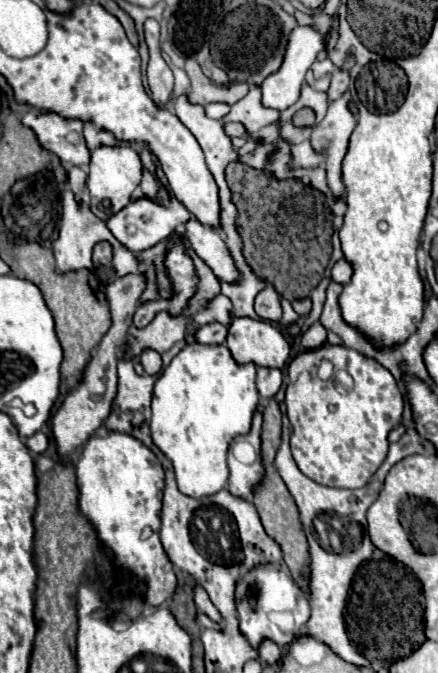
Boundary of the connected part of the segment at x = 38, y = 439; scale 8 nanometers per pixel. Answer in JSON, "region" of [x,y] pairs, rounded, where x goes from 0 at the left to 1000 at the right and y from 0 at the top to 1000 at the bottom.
{"region":[[[82,642],[82,645],[73,645],[73,648],[59,654],[59,663],[64,663],[68,672],[91,675],[91,672],[100,672],[100,669],[110,666],[110,648],[105,648],[100,642]]]}

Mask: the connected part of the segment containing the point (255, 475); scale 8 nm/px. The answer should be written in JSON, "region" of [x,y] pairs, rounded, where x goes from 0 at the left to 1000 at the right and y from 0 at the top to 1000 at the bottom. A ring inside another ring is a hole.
{"region":[[[521,681],[521,695],[525,695],[521,728],[553,740],[575,737],[575,725],[584,722],[603,701],[598,689],[553,689],[539,681]]]}

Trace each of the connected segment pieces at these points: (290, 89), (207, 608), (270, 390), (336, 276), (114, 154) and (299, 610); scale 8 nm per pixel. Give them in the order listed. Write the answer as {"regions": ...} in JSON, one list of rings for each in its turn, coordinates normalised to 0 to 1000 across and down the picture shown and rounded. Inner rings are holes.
{"regions":[[[[676,39],[662,51],[658,59],[658,71],[653,71],[653,83],[648,83],[648,95],[639,98],[635,107],[616,110],[603,122],[598,122],[598,155],[607,160],[626,160],[626,163],[653,163],[658,158],[667,158],[680,146],[685,146],[685,131],[694,125],[694,110],[699,104],[712,98],[712,92],[721,89],[726,77],[740,71],[740,59],[735,51],[712,45],[708,39]]],[[[447,871],[447,877],[443,877],[443,892],[447,892],[447,900],[452,900],[452,906],[461,909],[461,912],[470,912],[484,924],[507,924],[507,915],[502,915],[502,909],[493,906],[493,900],[479,895],[479,889],[475,889],[475,883],[457,874],[457,871]]],[[[589,547],[589,562],[584,562],[584,577],[598,591],[626,591],[626,585],[644,574],[644,553],[635,547]]],[[[772,386],[758,398],[758,416],[772,422],[795,422],[799,413],[804,413],[804,395],[790,386]]],[[[237,217],[219,220],[205,229],[205,244],[201,244],[201,264],[196,264],[196,279],[205,288],[205,312],[233,324],[247,327],[265,315],[274,315],[288,303],[301,297],[301,285],[320,273],[324,264],[324,241],[315,226],[301,217]]],[[[635,838],[584,841],[575,850],[566,850],[543,865],[539,897],[543,897],[548,936],[580,963],[589,963],[589,954],[603,948],[626,951],[635,960],[662,957],[676,948],[676,936],[694,930],[708,915],[708,900],[694,880],[676,871],[662,853],[648,850]]]]}

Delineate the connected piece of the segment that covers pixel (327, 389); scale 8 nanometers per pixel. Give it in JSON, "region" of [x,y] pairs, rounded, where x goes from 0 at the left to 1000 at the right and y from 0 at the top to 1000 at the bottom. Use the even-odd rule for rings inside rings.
{"region":[[[740,511],[726,520],[699,520],[667,532],[648,600],[667,630],[662,666],[671,669],[680,695],[726,719],[804,728],[836,722],[881,681],[886,645],[913,630],[922,609],[918,582],[877,544],[804,517],[753,511]],[[731,535],[753,535],[767,553],[790,550],[808,565],[808,579],[776,585],[763,577],[763,565],[735,568],[721,559],[721,541]]]}

